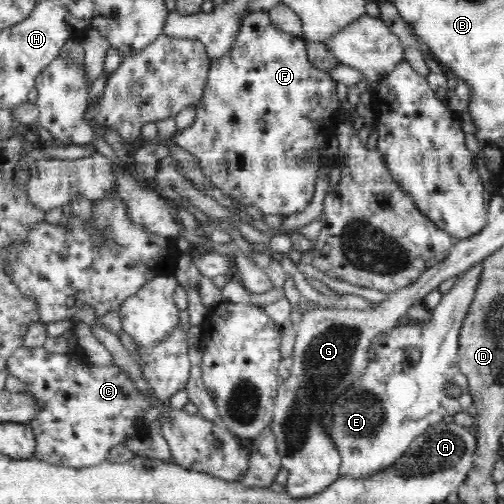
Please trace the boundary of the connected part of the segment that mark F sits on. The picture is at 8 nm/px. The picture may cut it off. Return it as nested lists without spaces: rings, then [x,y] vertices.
[[[249,10],[241,20],[238,28],[238,38],[232,44],[232,48],[223,57],[211,59],[211,67],[207,76],[207,84],[204,87],[204,94],[196,106],[196,118],[194,122],[184,130],[178,131],[172,142],[178,144],[180,148],[188,150],[198,158],[199,164],[206,177],[210,178],[216,188],[220,188],[223,194],[230,196],[232,200],[242,203],[242,207],[254,205],[266,214],[276,214],[276,216],[288,217],[302,212],[314,198],[314,188],[319,180],[320,174],[320,148],[328,144],[328,139],[336,135],[337,124],[341,120],[338,113],[338,97],[336,97],[337,82],[330,77],[330,74],[318,69],[307,57],[306,42],[294,34],[281,32],[273,26],[270,19],[269,10]]]

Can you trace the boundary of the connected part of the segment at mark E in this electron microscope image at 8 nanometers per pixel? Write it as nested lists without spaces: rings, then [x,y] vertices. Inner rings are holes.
[[[478,262],[455,280],[454,286],[443,294],[438,306],[431,310],[432,318],[428,322],[413,322],[408,325],[398,325],[389,331],[380,333],[373,338],[369,355],[371,361],[365,366],[364,374],[356,380],[348,390],[328,410],[322,418],[322,427],[332,436],[332,443],[340,453],[339,476],[352,478],[368,478],[373,473],[382,472],[388,466],[399,461],[407,452],[412,442],[426,432],[432,425],[441,422],[445,416],[467,412],[473,405],[469,394],[469,383],[459,367],[459,336],[460,329],[471,305],[476,285],[482,274],[482,263]],[[456,384],[461,389],[460,397],[450,398],[444,393],[444,386]]]

